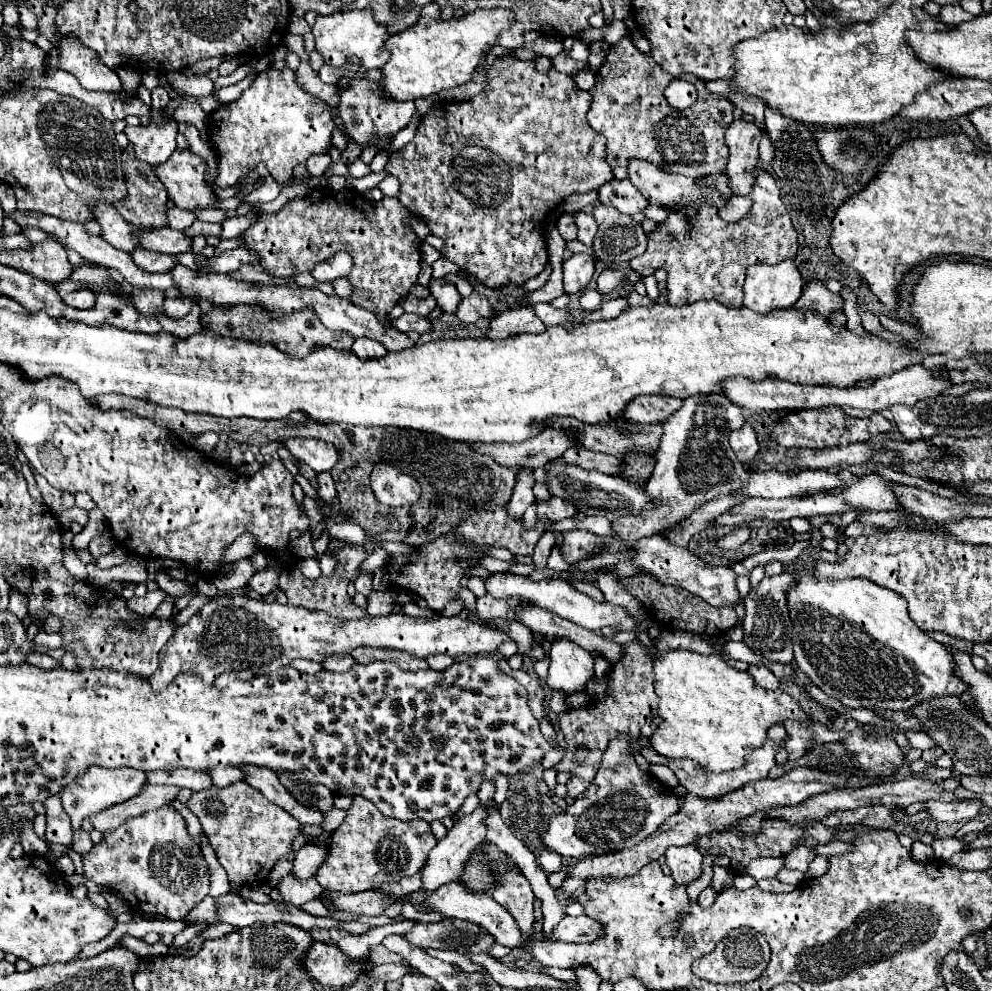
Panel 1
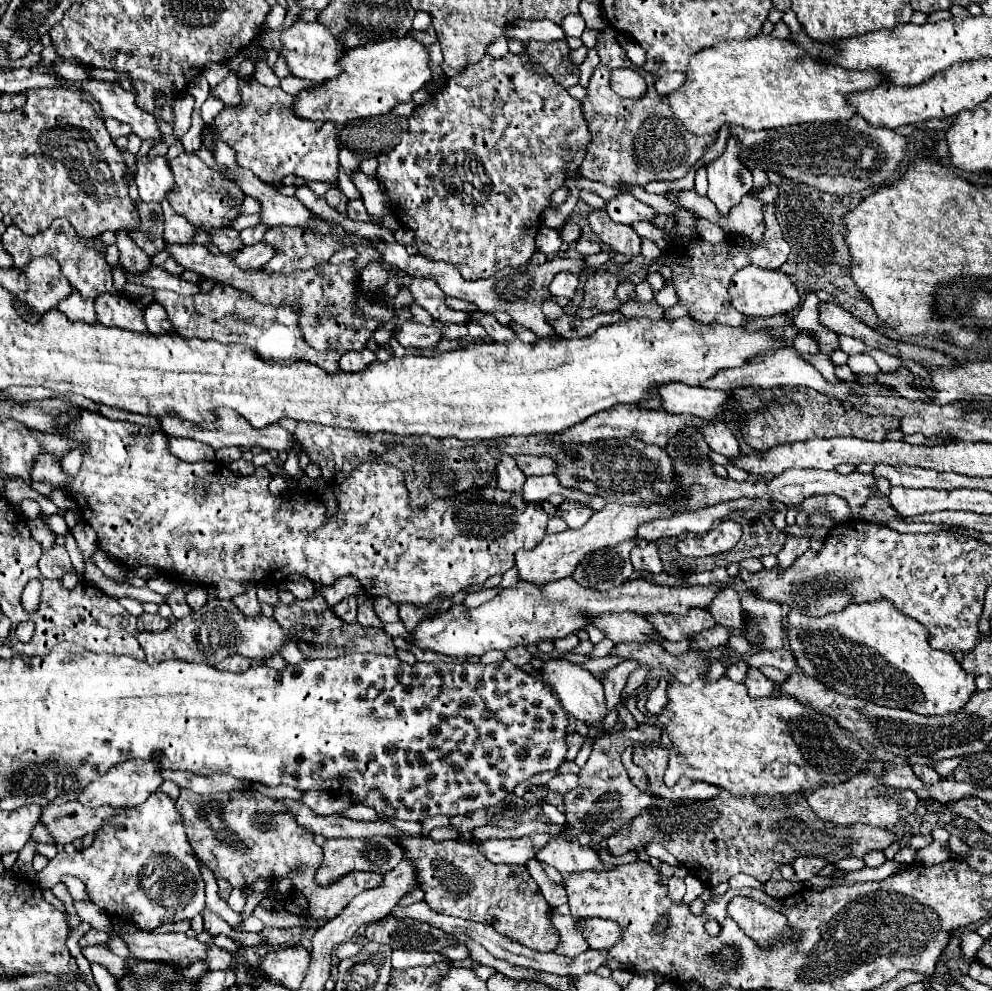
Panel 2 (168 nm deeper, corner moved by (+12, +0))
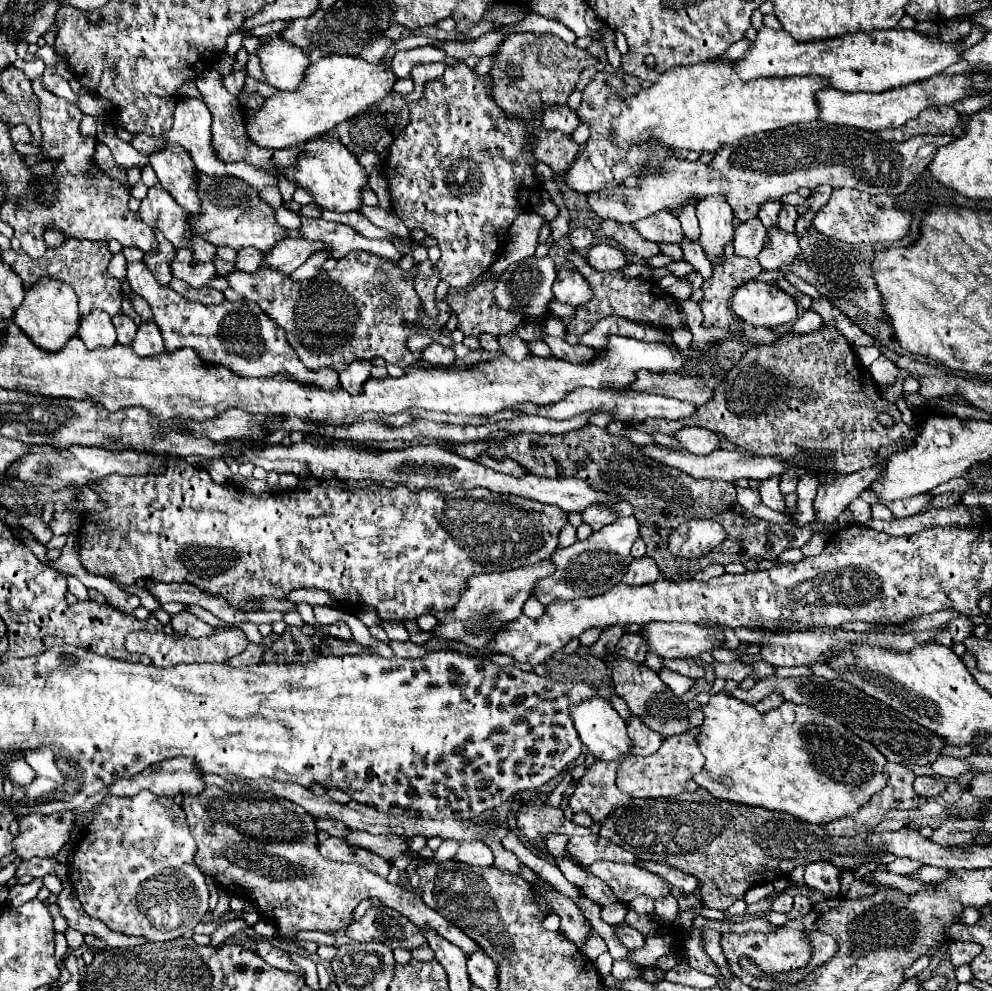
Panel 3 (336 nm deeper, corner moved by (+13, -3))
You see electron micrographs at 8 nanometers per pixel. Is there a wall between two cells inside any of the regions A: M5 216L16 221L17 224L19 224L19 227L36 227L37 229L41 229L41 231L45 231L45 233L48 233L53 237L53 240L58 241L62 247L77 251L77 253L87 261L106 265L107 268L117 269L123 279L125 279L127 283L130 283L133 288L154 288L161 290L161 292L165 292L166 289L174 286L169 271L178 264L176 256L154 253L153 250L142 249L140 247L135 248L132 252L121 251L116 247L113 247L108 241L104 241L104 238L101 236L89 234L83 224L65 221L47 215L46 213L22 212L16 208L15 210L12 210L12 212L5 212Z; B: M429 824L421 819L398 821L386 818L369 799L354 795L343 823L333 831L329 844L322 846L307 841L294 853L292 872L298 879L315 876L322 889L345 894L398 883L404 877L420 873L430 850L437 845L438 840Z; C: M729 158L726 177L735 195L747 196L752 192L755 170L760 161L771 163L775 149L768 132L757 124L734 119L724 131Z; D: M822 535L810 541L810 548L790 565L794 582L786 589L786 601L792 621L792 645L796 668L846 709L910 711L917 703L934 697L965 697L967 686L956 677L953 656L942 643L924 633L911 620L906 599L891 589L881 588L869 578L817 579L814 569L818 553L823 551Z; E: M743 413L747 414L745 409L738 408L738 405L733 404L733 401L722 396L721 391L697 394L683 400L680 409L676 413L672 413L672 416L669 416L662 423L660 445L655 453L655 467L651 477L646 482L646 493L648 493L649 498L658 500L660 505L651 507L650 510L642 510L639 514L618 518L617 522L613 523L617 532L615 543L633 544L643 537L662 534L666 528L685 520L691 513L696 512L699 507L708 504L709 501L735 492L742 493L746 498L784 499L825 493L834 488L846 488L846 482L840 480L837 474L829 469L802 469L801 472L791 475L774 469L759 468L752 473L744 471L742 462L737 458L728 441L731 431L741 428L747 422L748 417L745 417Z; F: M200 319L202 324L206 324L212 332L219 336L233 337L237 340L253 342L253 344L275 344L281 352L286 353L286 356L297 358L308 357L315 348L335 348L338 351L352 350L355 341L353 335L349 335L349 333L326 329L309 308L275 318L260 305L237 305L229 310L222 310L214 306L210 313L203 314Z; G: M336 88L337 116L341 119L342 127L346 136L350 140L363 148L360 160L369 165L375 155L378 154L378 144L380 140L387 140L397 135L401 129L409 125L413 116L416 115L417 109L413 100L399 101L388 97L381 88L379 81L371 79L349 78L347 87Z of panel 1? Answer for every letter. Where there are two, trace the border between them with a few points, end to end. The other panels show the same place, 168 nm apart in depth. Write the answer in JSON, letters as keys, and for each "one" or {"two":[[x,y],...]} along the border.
{"A":{"two":[[128,252],[131,259],[138,266],[149,271],[168,272]]},"B":{"two":[[325,845],[325,855],[314,875]]},"C":{"two":[[760,129],[761,134],[758,142],[758,158],[760,160]]},"D":"one","E":"one","F":"one","G":"one"}

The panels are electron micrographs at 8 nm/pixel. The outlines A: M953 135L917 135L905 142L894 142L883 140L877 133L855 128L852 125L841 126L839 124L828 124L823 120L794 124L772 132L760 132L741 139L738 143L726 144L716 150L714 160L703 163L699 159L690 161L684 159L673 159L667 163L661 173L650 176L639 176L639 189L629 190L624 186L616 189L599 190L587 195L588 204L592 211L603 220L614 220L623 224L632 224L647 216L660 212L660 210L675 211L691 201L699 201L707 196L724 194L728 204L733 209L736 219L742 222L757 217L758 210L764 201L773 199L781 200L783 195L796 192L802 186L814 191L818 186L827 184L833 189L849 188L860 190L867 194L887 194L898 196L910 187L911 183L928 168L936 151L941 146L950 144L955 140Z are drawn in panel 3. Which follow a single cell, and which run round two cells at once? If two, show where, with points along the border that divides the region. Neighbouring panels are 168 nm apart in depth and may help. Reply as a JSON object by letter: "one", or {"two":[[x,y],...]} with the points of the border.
{"A":"one"}

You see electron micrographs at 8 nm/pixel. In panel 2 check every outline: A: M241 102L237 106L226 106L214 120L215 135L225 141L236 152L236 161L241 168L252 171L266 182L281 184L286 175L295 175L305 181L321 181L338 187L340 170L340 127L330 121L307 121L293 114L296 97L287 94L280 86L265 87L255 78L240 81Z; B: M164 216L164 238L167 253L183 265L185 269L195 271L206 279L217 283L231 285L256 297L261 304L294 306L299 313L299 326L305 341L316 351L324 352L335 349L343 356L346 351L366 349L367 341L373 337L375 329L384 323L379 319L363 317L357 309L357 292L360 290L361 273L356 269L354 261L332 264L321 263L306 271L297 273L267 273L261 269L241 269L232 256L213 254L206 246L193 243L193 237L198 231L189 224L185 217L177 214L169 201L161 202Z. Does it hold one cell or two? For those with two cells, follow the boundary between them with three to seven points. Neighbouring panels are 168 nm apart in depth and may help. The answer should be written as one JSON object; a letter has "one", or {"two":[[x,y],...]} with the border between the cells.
{"A":"one","B":{"two":[[193,243],[179,244],[166,244]]}}

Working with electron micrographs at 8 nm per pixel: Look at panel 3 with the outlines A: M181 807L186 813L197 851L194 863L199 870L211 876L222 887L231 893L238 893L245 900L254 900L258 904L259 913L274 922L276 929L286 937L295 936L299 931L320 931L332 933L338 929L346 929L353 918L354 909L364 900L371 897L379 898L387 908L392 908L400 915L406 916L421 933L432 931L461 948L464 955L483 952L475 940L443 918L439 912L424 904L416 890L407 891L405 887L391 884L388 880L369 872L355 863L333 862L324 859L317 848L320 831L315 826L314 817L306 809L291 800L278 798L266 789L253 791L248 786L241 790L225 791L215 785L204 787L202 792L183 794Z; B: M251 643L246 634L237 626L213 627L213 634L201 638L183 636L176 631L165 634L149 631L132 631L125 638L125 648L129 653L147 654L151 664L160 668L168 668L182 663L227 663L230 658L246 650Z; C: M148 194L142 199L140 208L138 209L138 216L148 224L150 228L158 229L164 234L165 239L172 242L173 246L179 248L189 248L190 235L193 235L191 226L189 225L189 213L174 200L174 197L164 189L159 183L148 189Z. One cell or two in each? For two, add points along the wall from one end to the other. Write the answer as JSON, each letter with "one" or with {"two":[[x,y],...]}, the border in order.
{"A":"one","B":"one","C":"one"}

